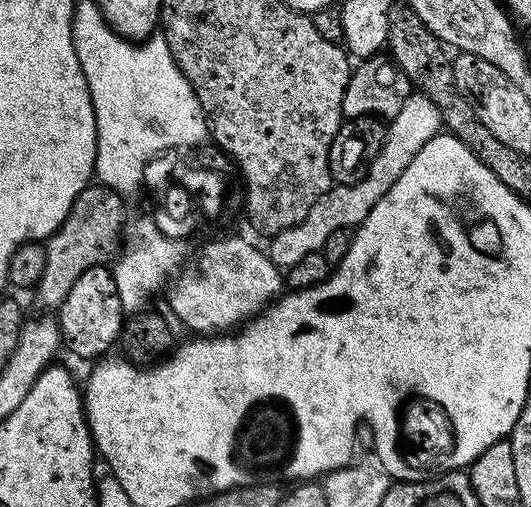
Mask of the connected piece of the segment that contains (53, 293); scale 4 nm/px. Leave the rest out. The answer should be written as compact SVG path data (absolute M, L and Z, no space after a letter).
M88 185L75 198L73 209L69 209L65 221L45 243L45 273L41 273L41 281L33 288L33 295L39 298L40 305L45 307L43 309L58 309L65 297L69 297L73 281L77 281L85 269L110 264L120 254L123 203L124 196L102 185Z

